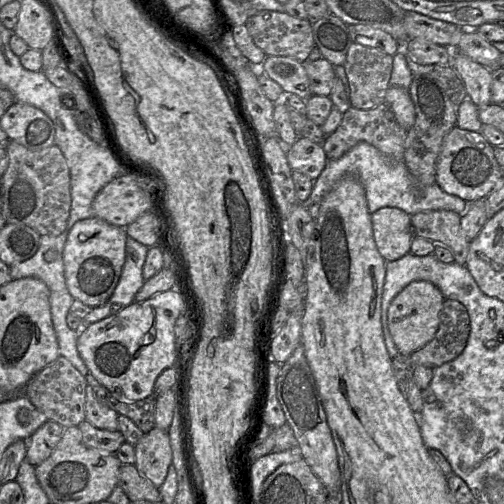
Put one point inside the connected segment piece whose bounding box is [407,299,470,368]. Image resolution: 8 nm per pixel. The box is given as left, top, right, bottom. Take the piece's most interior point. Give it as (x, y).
(450, 340)

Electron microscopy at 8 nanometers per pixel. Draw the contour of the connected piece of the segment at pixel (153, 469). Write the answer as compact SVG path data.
M154 427L144 434L134 447L136 468L155 487L160 488L172 465L172 448L168 431Z

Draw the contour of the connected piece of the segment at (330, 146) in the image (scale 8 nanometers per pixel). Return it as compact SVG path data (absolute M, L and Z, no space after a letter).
M382 103L369 110L348 108L337 129L327 135L322 147L328 160L335 160L342 157L351 148L360 142L367 142L382 153L399 161L405 159L405 141L407 130L405 130L396 120L396 117L388 104Z

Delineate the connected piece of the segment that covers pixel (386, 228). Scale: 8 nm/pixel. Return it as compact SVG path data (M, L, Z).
M383 207L371 214L373 235L377 249L387 261L408 254L413 239L411 216L395 207Z

